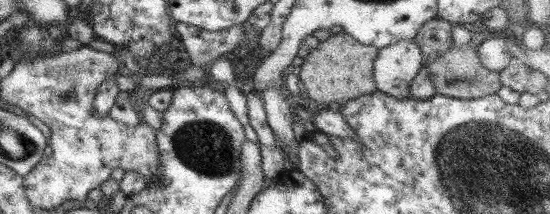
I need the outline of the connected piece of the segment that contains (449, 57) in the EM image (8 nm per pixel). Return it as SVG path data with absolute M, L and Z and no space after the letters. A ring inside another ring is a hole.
M470 44L461 48L448 46L441 56L433 62L428 62L431 82L435 85L436 92L461 100L478 99L490 94L495 94L501 87L499 72L491 71L481 64L481 59Z

